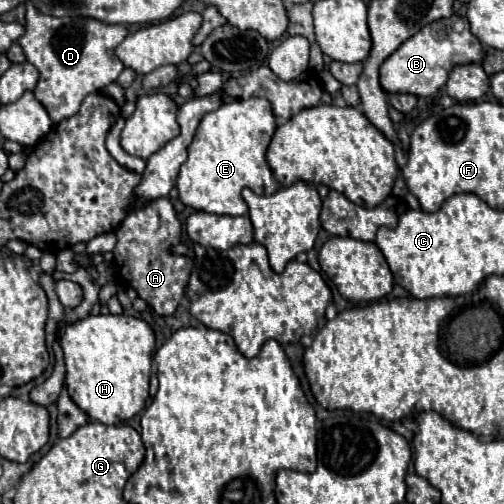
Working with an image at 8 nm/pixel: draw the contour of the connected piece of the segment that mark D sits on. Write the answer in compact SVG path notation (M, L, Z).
M26 1L26 33L18 39L18 43L24 49L28 63L32 63L40 71L40 79L34 89L34 97L44 105L44 109L48 111L48 115L54 123L74 115L80 109L80 103L86 95L100 91L118 79L124 65L114 55L114 49L122 43L122 39L126 35L128 35L128 31L124 25L108 25L108 23L84 19L84 17L50 17L50 15L38 13L38 9L34 9L34 5L30 5L30 1Z

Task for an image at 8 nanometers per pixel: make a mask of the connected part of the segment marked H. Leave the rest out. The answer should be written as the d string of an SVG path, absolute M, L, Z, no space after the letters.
M88 315L74 325L68 325L62 335L62 351L66 361L66 387L72 401L90 417L104 425L118 425L132 419L144 409L148 401L148 377L152 367L152 353L156 347L150 325L132 315Z

